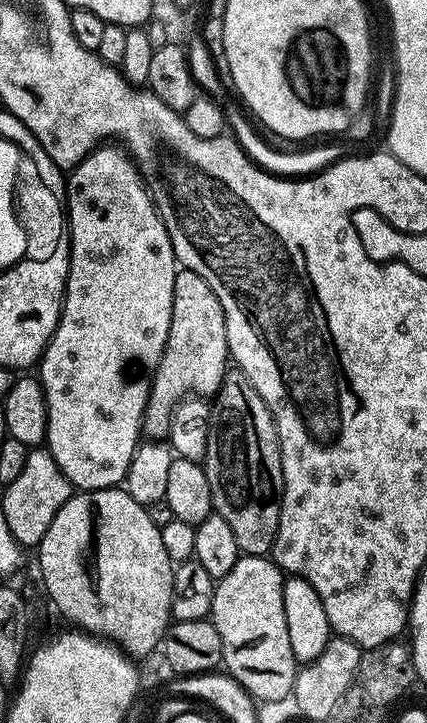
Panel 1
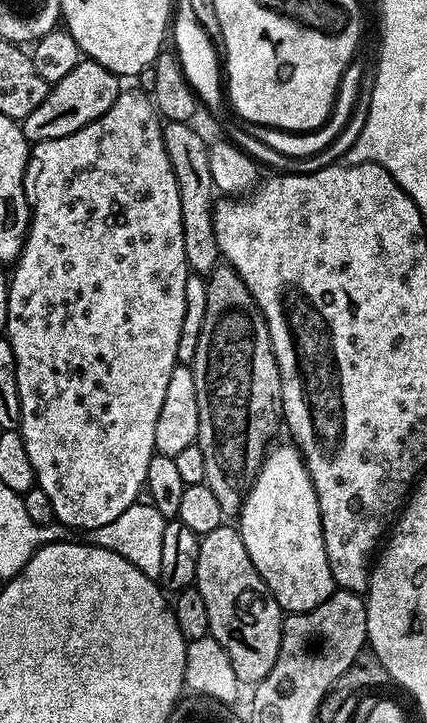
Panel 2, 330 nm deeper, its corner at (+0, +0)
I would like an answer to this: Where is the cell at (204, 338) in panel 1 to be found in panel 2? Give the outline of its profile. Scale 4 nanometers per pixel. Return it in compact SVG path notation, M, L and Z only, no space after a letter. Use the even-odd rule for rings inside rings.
M165 123L163 125L164 145L176 175L178 194L182 202L184 253L188 259L189 269L195 275L204 278L207 277L209 272L216 269L216 265L221 259L220 247L215 234L212 233L212 210L214 197L217 195L218 189L214 186L214 178L210 178L209 141L207 139L203 140L192 127L191 123Z

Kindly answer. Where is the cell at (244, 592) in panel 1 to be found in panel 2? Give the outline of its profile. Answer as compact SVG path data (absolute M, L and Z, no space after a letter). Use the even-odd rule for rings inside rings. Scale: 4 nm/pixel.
M225 522L218 530L199 537L198 566L194 588L200 592L206 614L210 614L209 633L226 650L234 674L245 685L259 684L274 666L282 642L284 616L280 604L270 594L262 574L246 554L239 527Z

